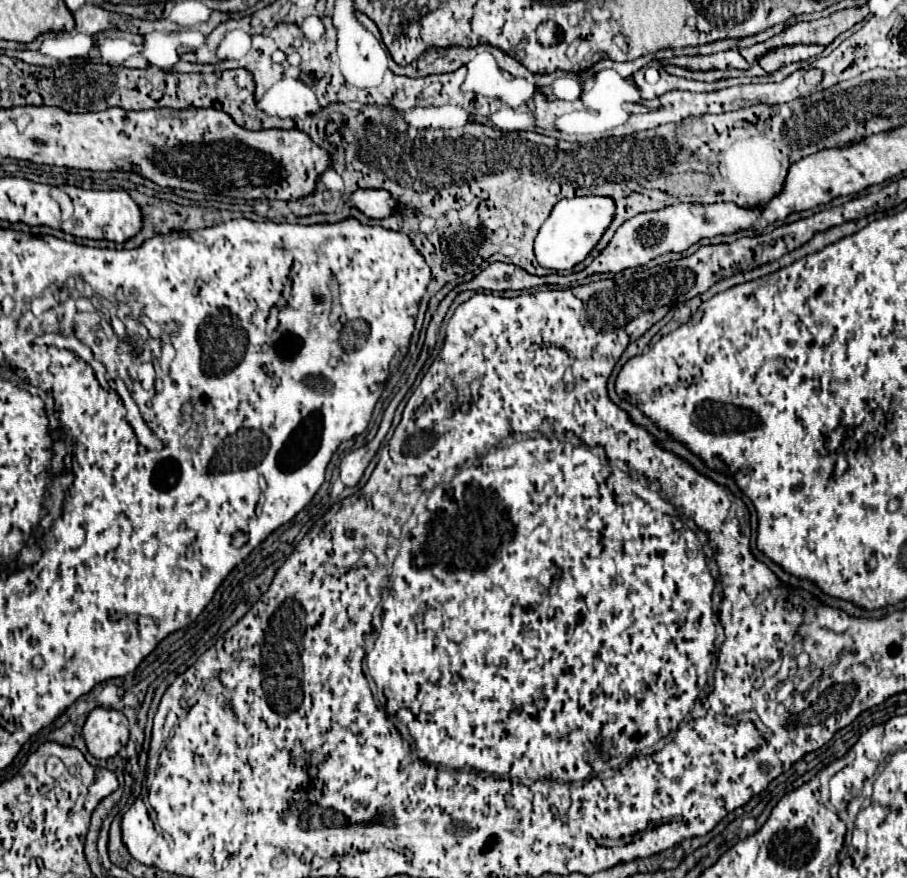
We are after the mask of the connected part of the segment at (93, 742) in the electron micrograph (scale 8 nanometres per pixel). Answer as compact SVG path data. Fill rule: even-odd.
M95 707L83 725L83 739L93 757L109 759L127 745L127 717L121 711Z

